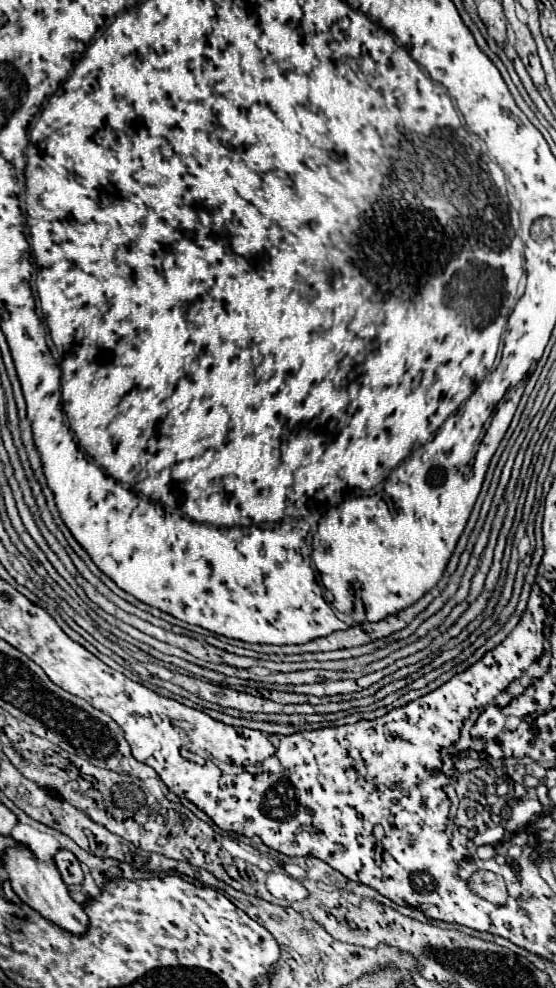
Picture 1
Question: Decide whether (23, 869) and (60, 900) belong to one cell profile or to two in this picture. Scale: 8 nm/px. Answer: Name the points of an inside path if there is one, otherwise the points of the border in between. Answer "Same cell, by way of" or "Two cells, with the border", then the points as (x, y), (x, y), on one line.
Same cell, by way of (58, 902)

